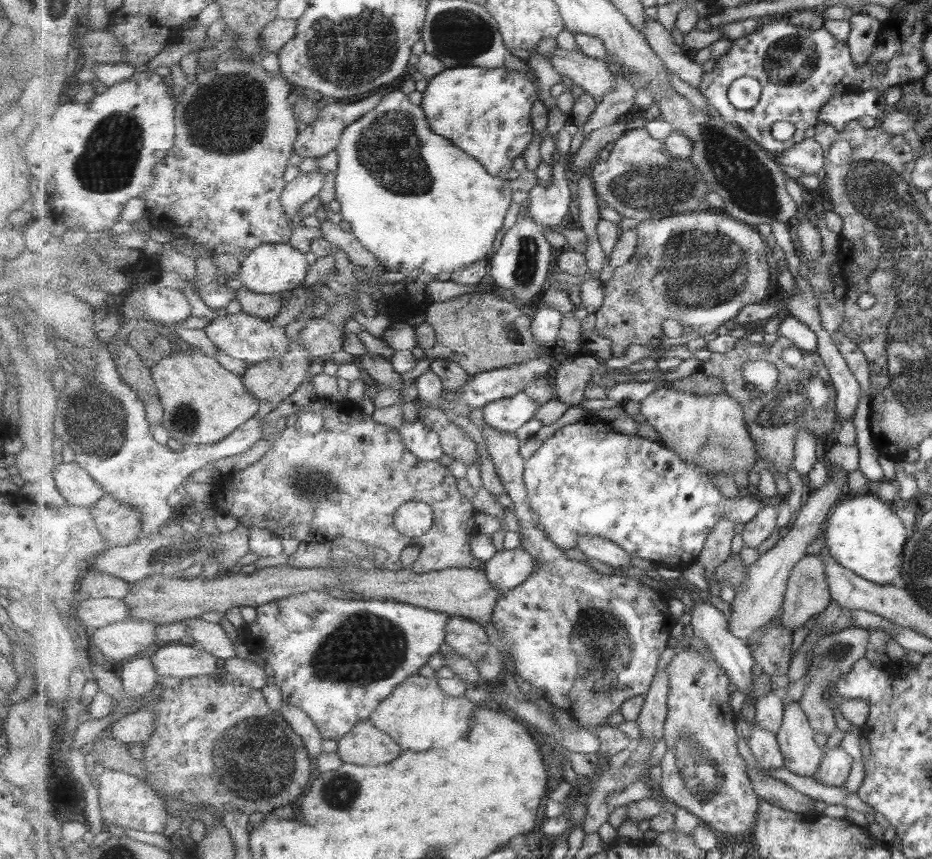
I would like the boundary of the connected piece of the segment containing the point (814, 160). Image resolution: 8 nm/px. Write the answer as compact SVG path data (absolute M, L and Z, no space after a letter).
M815 139L803 140L803 143L775 155L779 165L788 165L803 171L805 175L817 175L824 169L826 154L822 145Z

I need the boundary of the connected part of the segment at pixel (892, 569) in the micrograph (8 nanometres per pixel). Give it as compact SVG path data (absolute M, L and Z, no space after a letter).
M867 492L861 496L843 497L832 511L823 537L830 555L843 569L879 586L890 585L891 580L899 578L904 546L910 539L901 520L889 510L889 506Z

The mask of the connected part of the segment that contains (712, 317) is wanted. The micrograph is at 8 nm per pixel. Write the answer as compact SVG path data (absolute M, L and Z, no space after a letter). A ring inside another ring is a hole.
M710 209L703 210L701 212L683 212L677 216L671 216L665 219L647 219L637 224L635 228L637 230L637 246L629 262L614 270L611 280L605 282L604 285L604 299L603 305L595 312L596 316L596 331L605 338L611 340L611 348L615 358L621 358L625 356L627 352L627 346L631 344L640 344L644 347L650 347L658 349L659 346L664 349L669 346L679 346L679 344L686 345L687 342L695 340L695 338L701 338L705 334L711 334L714 330L717 330L721 324L725 324L727 320L736 318L740 314L741 309L750 304L757 304L768 300L767 294L769 294L769 286L771 286L771 265L772 259L770 258L770 248L767 247L764 237L759 234L752 225L744 223L743 221L732 218L730 215L724 214L722 211L712 211ZM667 318L675 319L683 328L681 336L677 338L669 338L663 333L663 322Z

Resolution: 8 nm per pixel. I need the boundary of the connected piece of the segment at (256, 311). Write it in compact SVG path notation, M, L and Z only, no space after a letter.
M237 285L236 299L240 303L241 312L258 316L262 319L275 318L284 306L284 299L280 293L275 294L257 294Z

